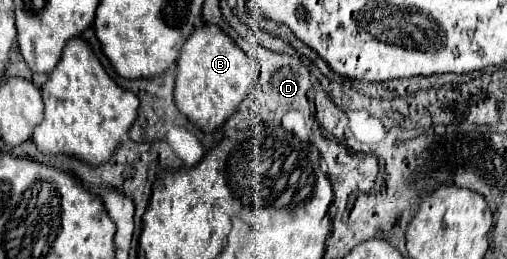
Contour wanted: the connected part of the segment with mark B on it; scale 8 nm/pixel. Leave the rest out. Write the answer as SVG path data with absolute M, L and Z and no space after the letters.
M203 25L189 35L177 59L175 103L177 109L187 115L191 123L195 123L205 133L211 133L237 111L257 79L257 61L249 59L247 53L237 47L235 41L221 29L213 25Z

